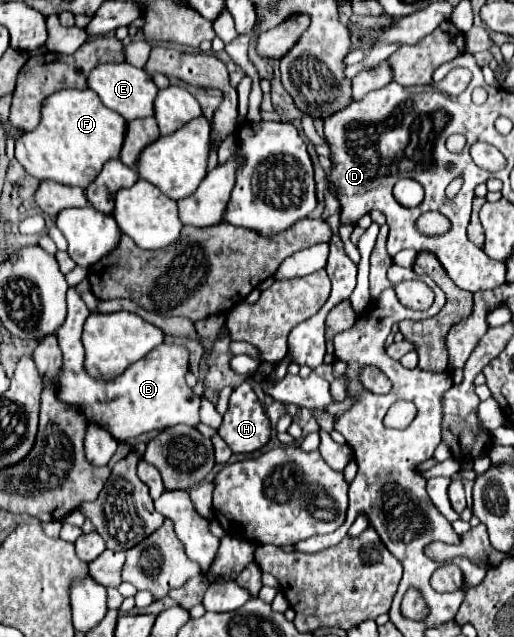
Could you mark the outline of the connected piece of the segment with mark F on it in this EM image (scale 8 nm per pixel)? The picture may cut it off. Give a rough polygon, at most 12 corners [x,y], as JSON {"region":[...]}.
{"region":[[90,91],[42,103],[16,159],[36,179],[88,187],[126,121]]}

